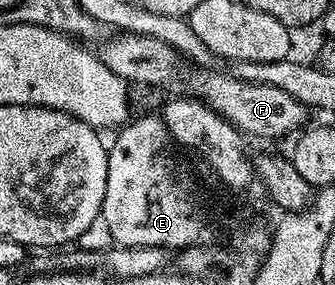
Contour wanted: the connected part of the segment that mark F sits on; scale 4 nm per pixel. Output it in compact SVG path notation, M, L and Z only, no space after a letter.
M127 32L111 36L102 49L97 49L96 55L104 62L104 66L108 66L108 70L112 70L112 74L127 82L135 80L150 88L171 88L174 91L171 93L200 100L247 137L263 136L266 140L274 140L289 132L297 133L307 123L308 109L296 102L292 94L276 90L276 86L244 82L226 70L218 72L214 68L200 68L182 59L176 50L172 50L172 46L164 46L160 38L144 38Z

